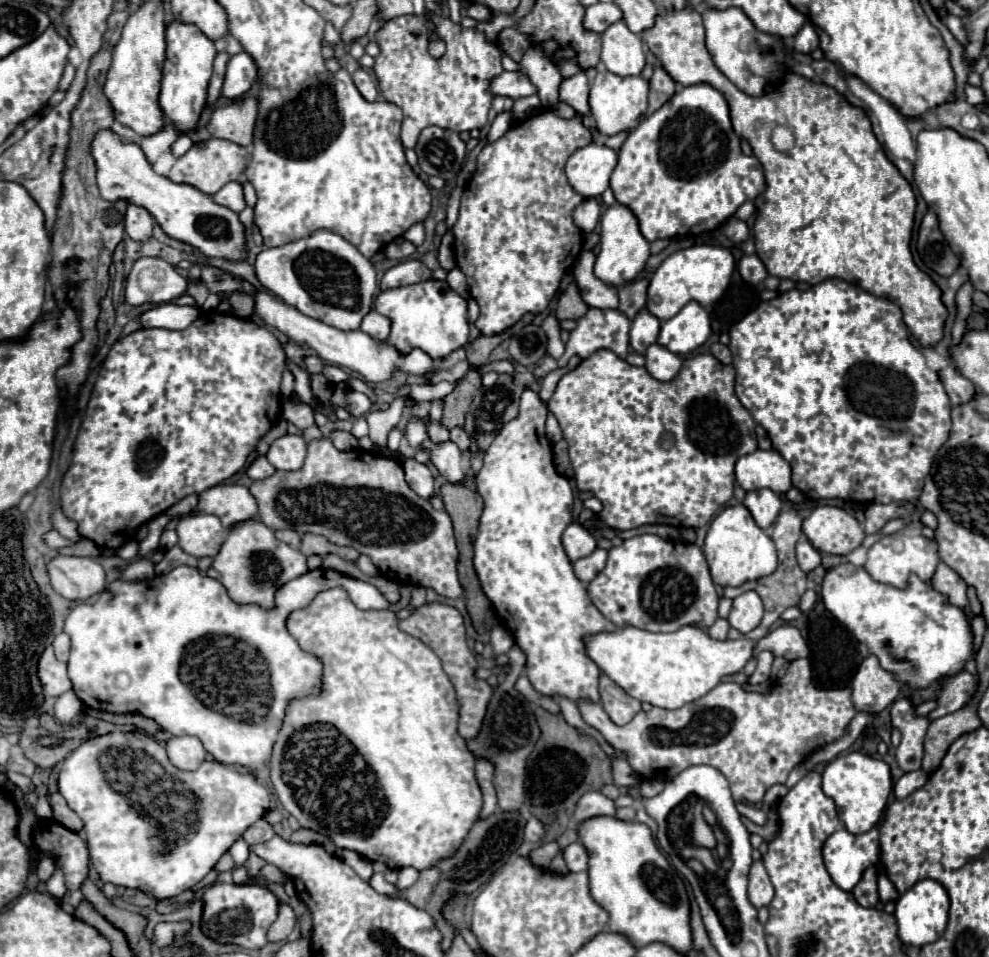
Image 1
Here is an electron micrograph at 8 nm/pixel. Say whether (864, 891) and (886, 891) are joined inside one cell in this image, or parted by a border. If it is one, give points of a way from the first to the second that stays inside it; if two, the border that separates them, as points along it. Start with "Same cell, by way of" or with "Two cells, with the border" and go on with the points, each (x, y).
Two cells, with the border (879, 870), (877, 884), (881, 904)

